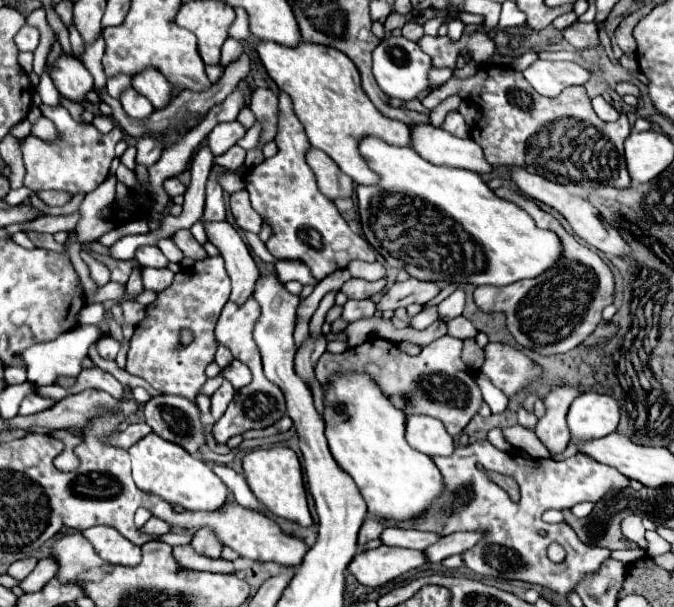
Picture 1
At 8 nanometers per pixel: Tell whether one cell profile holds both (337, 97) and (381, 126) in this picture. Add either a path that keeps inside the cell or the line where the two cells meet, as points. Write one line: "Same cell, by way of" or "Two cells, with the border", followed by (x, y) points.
Same cell, by way of (358, 107)

